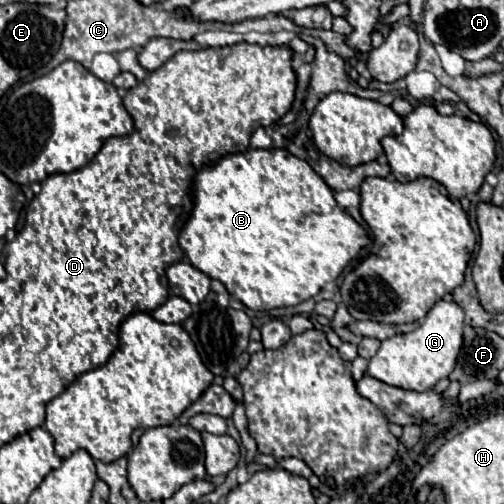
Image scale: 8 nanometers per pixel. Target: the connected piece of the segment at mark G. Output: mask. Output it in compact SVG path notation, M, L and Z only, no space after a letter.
M439 300L429 310L425 322L417 330L383 340L377 354L369 360L367 372L371 372L373 378L389 386L425 392L431 390L439 380L449 378L449 374L455 368L461 344L463 344L463 310L453 300Z

